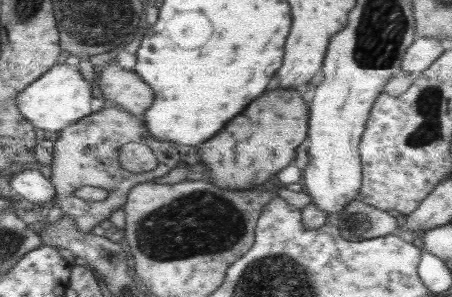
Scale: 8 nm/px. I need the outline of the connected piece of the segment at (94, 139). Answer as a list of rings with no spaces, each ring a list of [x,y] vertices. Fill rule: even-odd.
[[[120,106],[104,108],[99,112],[90,113],[64,130],[60,130],[61,136],[54,142],[51,164],[52,182],[56,195],[50,203],[50,209],[62,210],[62,216],[70,216],[76,222],[76,228],[80,232],[90,233],[94,226],[101,221],[110,218],[111,214],[123,208],[127,202],[128,192],[133,186],[142,182],[154,181],[168,174],[172,168],[180,165],[180,154],[174,142],[162,142],[152,138],[141,116],[134,116],[128,110]],[[129,142],[144,143],[154,153],[158,164],[156,168],[142,174],[134,174],[119,164],[119,152],[122,146]],[[82,186],[98,186],[108,192],[108,198],[99,203],[86,203],[75,197],[74,191]]]

